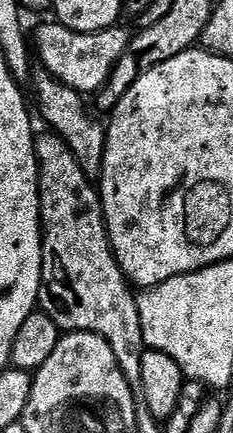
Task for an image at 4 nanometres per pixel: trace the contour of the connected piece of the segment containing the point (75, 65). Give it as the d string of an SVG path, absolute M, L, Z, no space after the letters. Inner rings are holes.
M41 25L35 37L35 53L40 64L55 79L82 95L96 94L109 82L111 71L129 50L131 33L122 27L104 29L98 33L71 31L65 25Z

